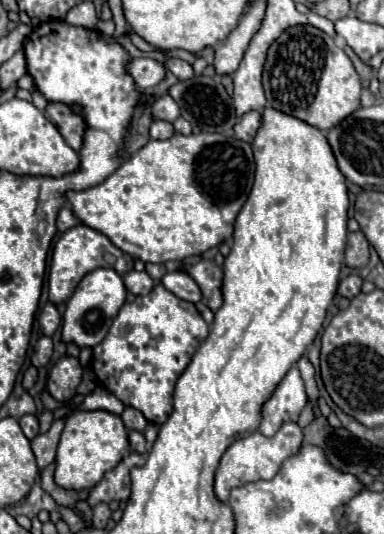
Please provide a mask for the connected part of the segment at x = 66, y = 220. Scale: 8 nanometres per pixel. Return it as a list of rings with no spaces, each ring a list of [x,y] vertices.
[[[64,205],[64,207],[60,209],[58,221],[56,221],[58,231],[64,233],[66,229],[70,229],[70,227],[74,227],[74,225],[78,225],[78,223],[80,223],[80,219],[76,219],[76,215],[72,215],[72,211],[68,211],[68,205]]]

